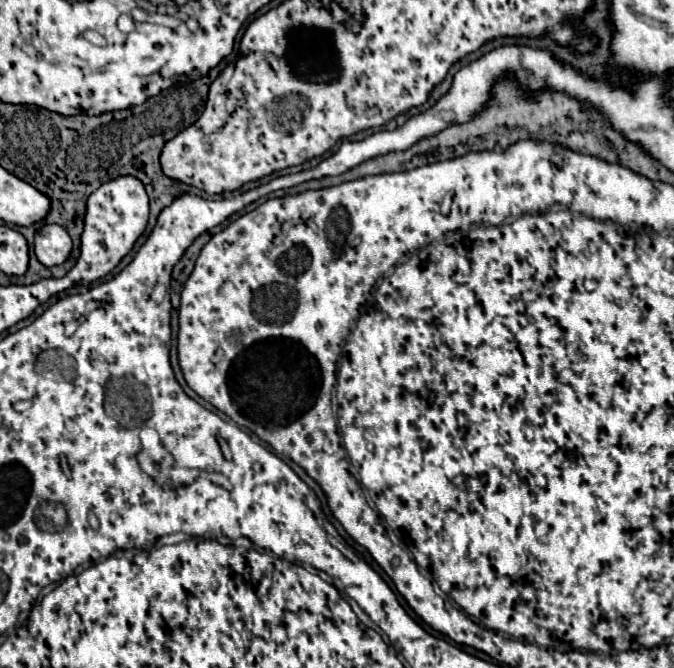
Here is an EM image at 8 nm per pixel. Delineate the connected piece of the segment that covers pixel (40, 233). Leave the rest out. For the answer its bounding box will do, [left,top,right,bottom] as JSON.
[34,224,72,268]

